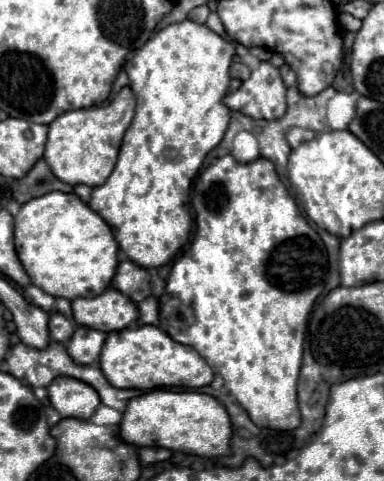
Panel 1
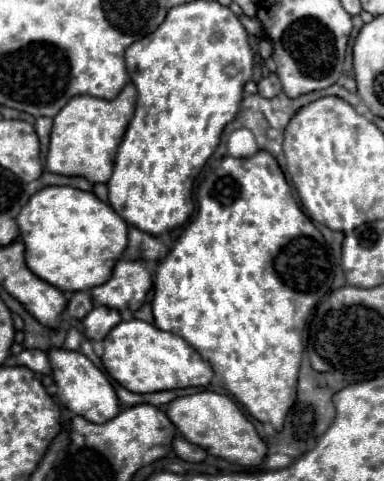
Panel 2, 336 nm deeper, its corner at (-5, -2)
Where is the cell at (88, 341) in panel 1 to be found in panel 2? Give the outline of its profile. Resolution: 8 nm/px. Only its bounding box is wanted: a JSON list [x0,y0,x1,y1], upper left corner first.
[83,306,121,340]

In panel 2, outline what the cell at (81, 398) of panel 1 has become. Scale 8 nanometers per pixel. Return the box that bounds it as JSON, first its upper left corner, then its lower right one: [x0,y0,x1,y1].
[47,348,121,424]

